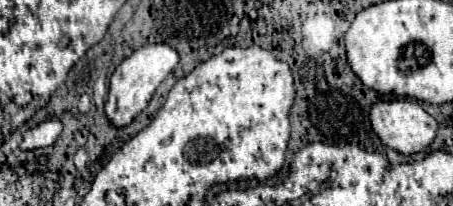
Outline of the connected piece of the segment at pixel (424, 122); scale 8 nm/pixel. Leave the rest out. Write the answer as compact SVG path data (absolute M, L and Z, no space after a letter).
M391 100L391 102L377 102L371 108L371 126L375 130L375 134L379 136L379 140L397 150L399 154L417 154L425 148L429 148L429 144L435 140L437 134L437 120L433 116L429 116L421 104L417 104L415 100Z

